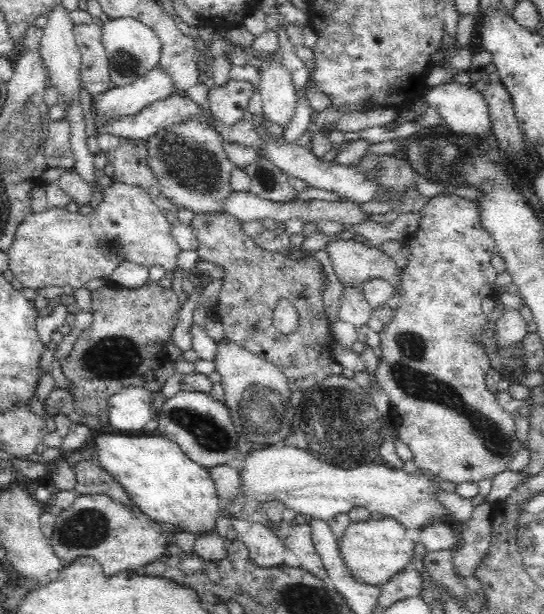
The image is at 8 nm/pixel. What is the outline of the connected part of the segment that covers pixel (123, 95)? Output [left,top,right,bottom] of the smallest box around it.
[93,65,174,119]

